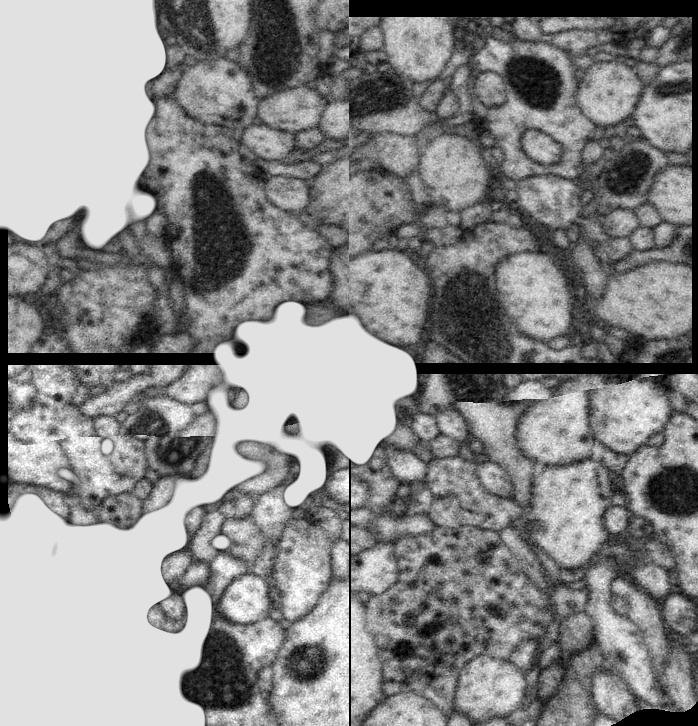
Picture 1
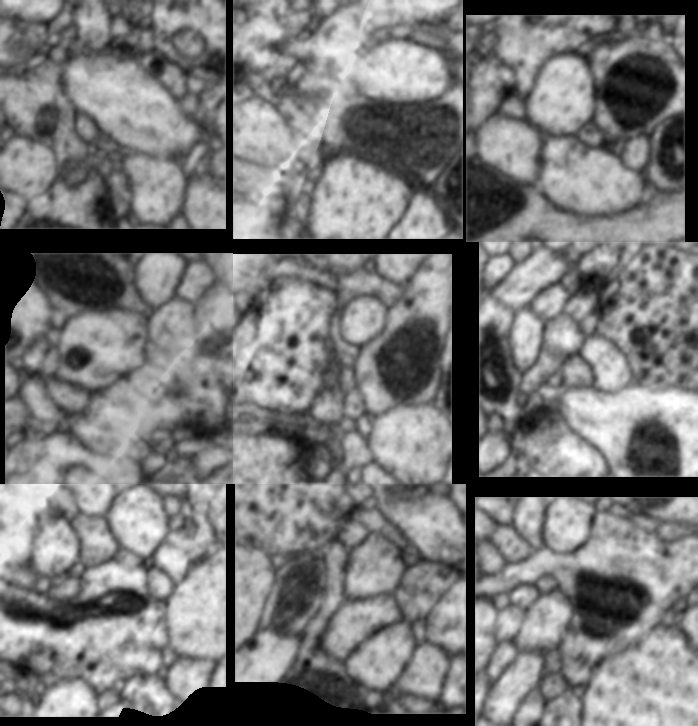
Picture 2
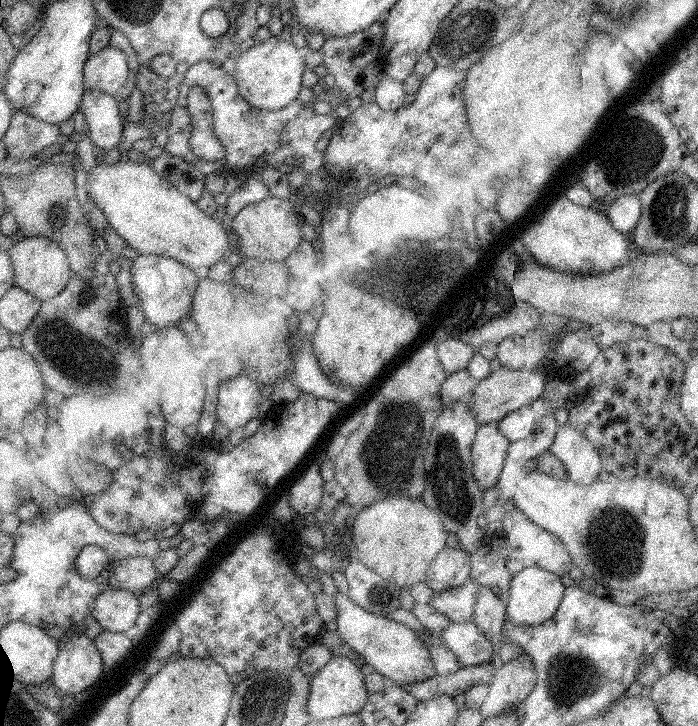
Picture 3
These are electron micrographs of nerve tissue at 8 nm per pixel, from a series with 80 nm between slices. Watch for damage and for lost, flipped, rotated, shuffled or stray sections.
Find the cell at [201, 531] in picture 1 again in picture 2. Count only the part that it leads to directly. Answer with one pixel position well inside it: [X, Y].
[479, 525]

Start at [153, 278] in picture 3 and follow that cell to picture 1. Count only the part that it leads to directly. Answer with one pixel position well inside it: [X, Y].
[341, 120]

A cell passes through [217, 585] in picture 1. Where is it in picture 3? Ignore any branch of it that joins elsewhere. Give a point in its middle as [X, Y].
[489, 616]

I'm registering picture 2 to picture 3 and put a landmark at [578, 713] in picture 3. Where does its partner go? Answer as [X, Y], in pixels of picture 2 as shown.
[611, 637]

